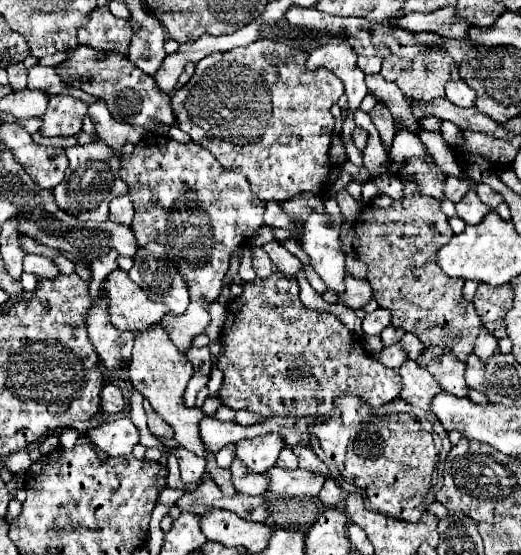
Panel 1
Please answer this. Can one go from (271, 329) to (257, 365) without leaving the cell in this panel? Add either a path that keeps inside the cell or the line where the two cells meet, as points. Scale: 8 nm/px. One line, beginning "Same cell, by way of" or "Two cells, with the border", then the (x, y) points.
Same cell, by way of (263, 346)

